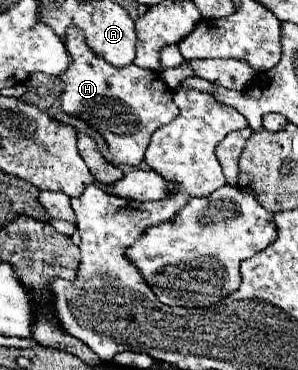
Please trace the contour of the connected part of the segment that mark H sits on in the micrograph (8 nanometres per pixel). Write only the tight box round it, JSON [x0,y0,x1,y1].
[25,27,179,167]

